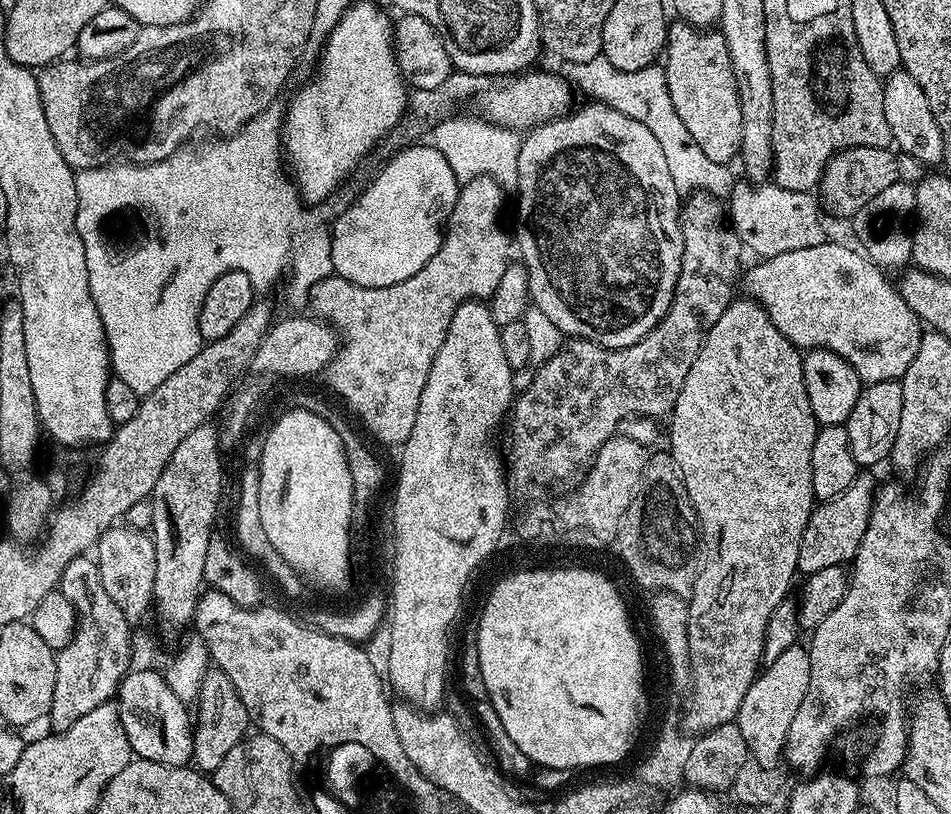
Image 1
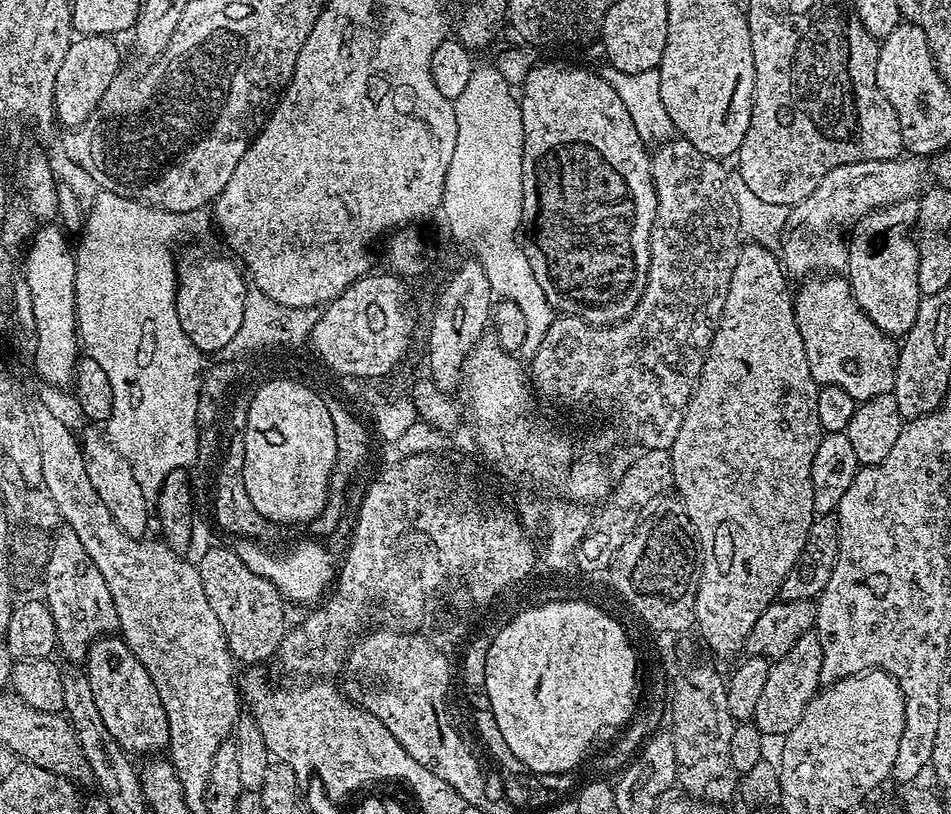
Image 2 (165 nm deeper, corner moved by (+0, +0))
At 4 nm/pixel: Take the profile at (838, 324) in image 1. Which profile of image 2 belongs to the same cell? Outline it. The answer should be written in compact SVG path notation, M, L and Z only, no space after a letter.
M828 274L823 278L808 278L794 292L796 321L802 334L802 346L806 346L806 362L810 362L810 374L816 379L817 385L838 386L850 394L857 402L870 398L878 398L882 394L892 392L896 381L896 363L900 357L897 341L887 336L858 306L847 279L840 274Z

